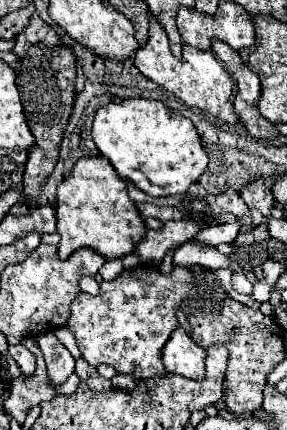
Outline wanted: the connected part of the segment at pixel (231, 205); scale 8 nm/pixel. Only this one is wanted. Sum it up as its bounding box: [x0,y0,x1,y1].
[214,189,252,225]

